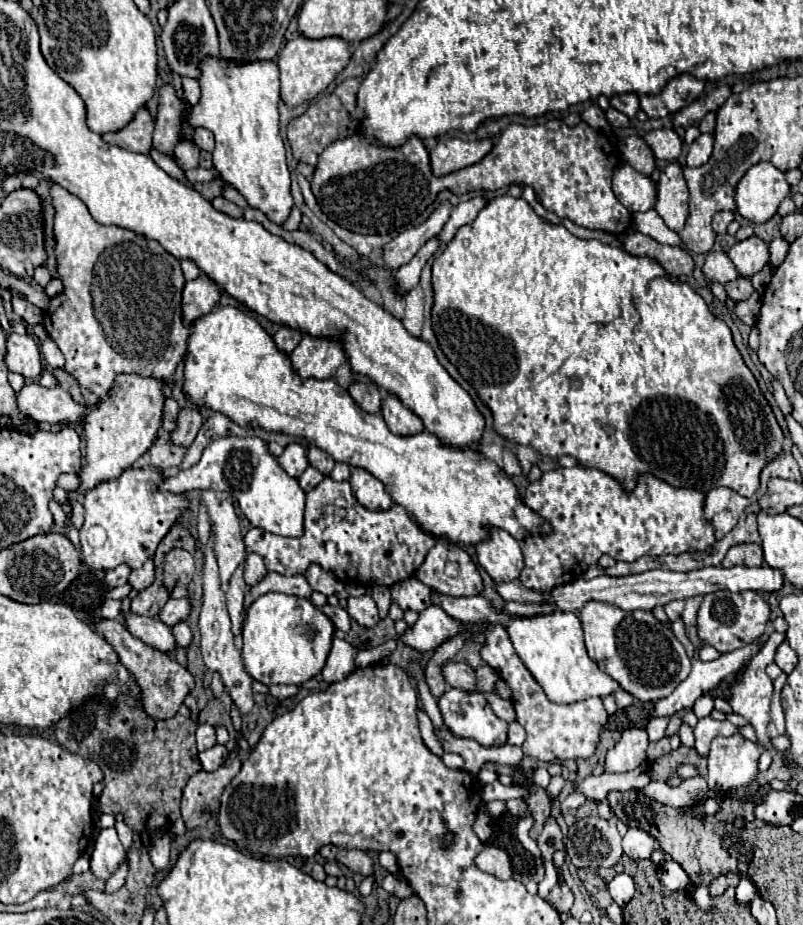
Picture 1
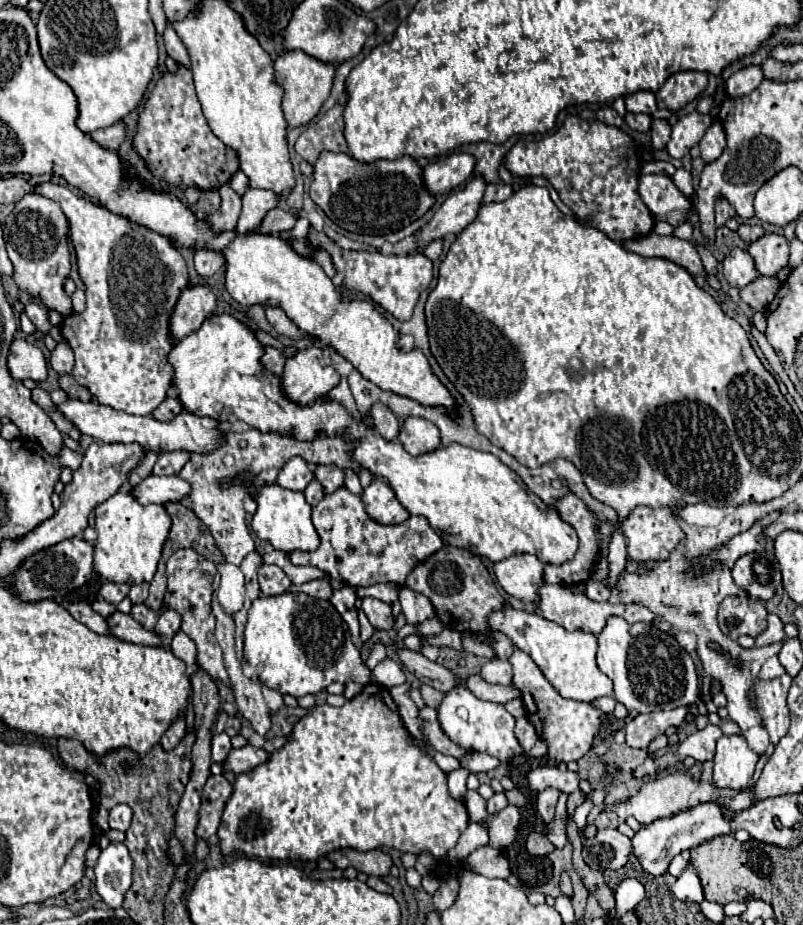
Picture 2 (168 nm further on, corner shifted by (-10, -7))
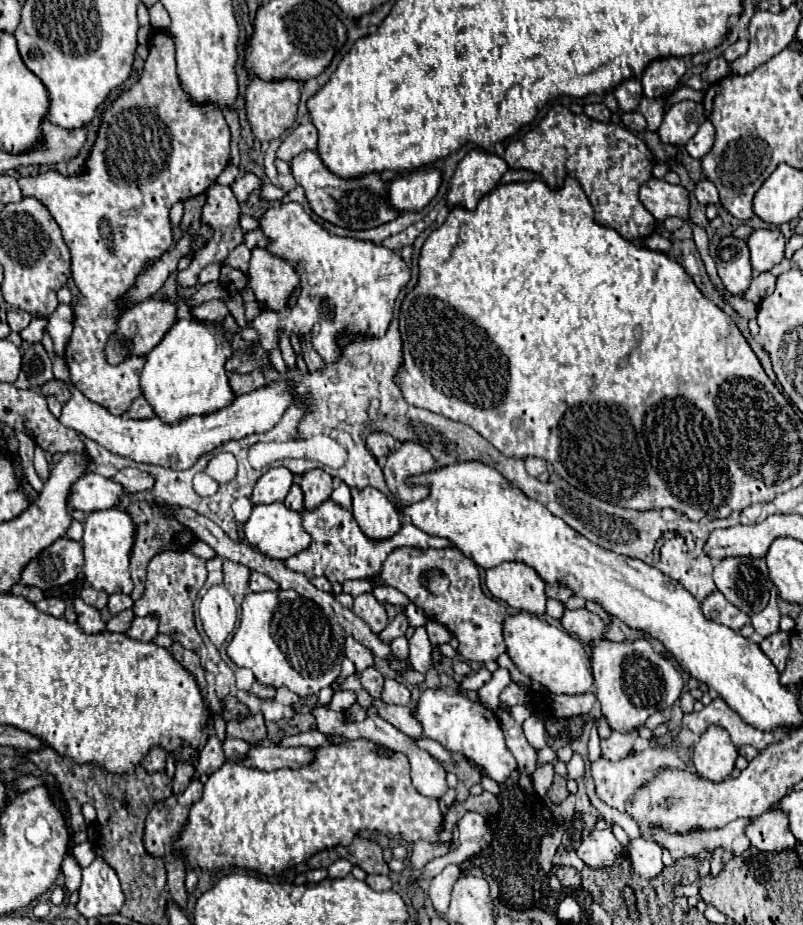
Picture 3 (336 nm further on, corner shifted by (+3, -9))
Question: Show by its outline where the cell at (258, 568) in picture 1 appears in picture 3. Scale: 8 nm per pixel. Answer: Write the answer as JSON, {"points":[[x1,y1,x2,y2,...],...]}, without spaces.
{"points":[[251,572,251,578,249,578,251,592,265,592,265,590,277,590,277,588,279,588,279,584,269,580,269,576,259,574,259,572]]}

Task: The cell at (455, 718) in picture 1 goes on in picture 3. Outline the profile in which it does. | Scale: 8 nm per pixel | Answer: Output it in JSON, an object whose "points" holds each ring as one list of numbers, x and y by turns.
{"points":[[443,688,425,690,417,702,415,718,423,726,423,736,439,742,449,752,463,754,469,762,483,768,483,772,495,782,505,782,505,778,517,770,517,762,505,744,505,736,495,712,483,708,479,702]]}

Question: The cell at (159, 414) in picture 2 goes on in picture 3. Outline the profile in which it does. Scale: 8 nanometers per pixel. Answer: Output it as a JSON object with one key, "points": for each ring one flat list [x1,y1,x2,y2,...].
{"points":[[139,396,139,398,135,398,131,402,131,406,127,410,127,416,129,418,153,418,155,412,153,412,153,408,149,408,147,400,143,396]]}

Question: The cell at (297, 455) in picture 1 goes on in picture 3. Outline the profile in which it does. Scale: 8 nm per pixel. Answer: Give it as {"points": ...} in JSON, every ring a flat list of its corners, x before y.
{"points":[[269,468,255,484,251,504,273,504,283,502,293,484,293,474,287,468]]}

